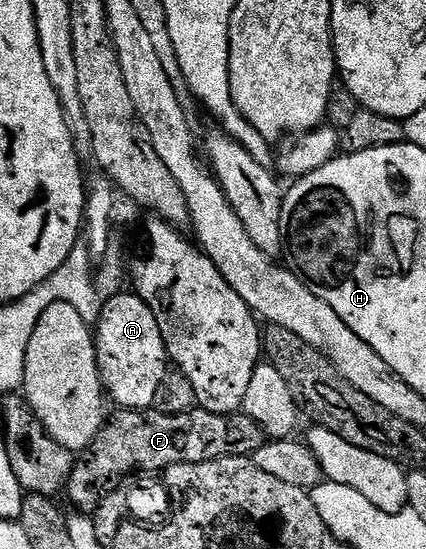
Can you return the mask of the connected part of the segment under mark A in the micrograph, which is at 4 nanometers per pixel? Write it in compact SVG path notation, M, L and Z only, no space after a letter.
M118 292L106 297L105 307L95 323L95 341L97 343L97 363L99 364L99 376L101 385L107 395L108 401L114 407L123 410L150 409L155 400L155 391L163 376L171 368L169 353L163 340L163 332L159 332L159 320L155 320L155 312L147 308L147 304L135 292Z

